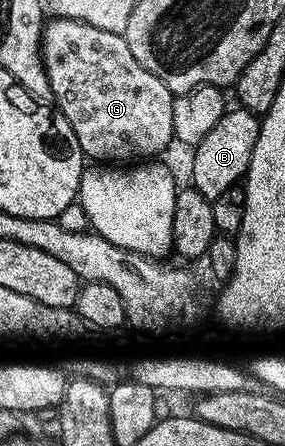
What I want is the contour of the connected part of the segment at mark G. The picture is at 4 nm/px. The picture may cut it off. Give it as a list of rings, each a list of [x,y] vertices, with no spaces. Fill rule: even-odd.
[[[50,18],[45,32],[40,32],[41,59],[45,63],[47,81],[51,85],[51,99],[56,110],[61,112],[71,125],[75,137],[79,137],[81,152],[86,160],[96,161],[101,165],[125,165],[130,161],[149,161],[174,142],[173,108],[174,93],[151,73],[131,53],[124,34],[116,35],[107,29],[95,29],[74,19]]]

